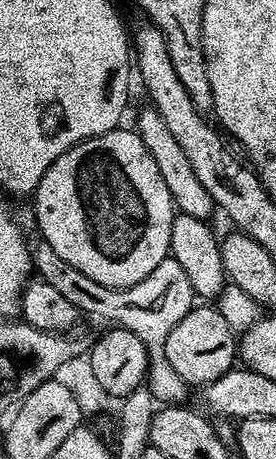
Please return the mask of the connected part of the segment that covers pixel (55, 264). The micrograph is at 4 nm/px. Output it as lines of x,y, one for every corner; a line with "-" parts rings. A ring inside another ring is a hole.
39,240
37,244
33,246
32,256
41,281
48,283
48,287
52,287
58,294
64,295
64,299
68,299
68,303
72,303
79,314
86,316
87,313
98,321
111,321
108,322
111,326
132,331
132,335
136,335
136,339
144,343
150,357
158,357
158,361
166,358
168,335
172,335
176,323
180,323
180,319
184,319
184,315
188,315
188,311
196,304
192,283
188,283
184,267
180,267
174,257
164,258
156,271
152,271
152,275
148,275
140,283
127,289
113,289
88,279
88,275
84,275
84,271
76,271
72,263
64,263
64,259
60,259
60,255
52,251
47,241

